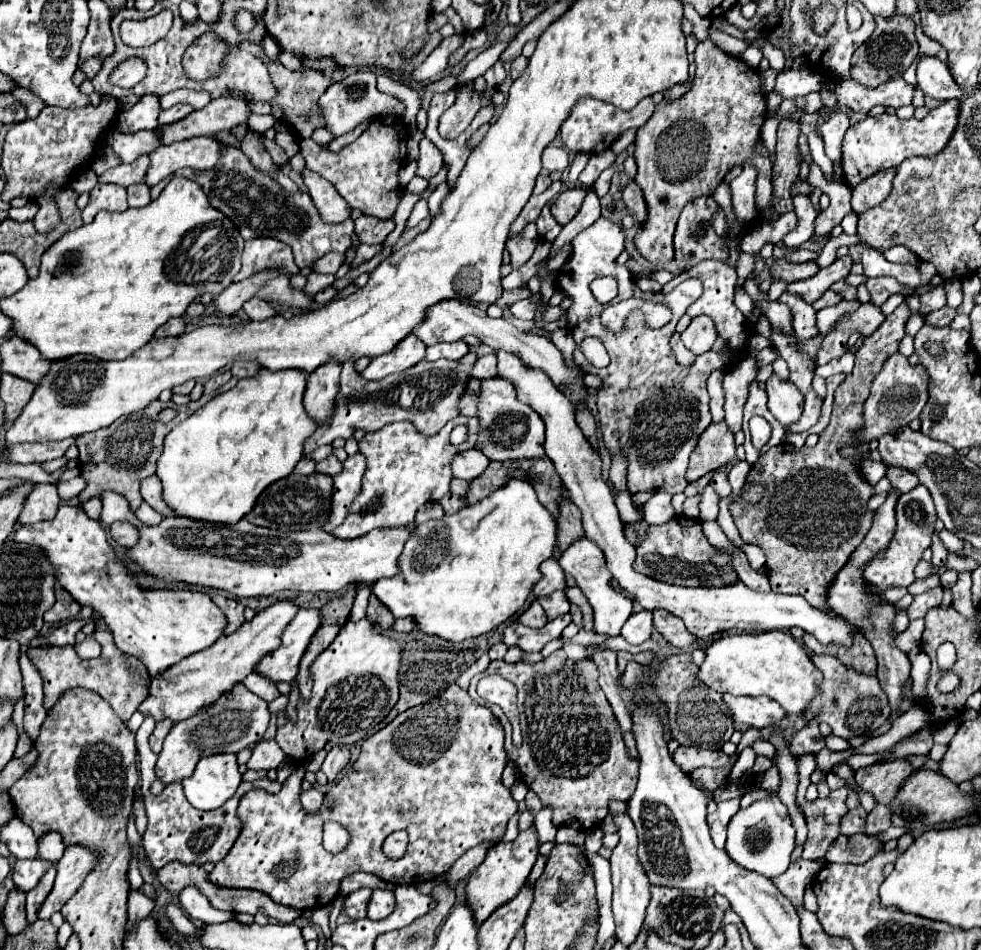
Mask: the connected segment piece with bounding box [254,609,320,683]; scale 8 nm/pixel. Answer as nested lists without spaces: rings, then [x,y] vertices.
[[[300,609],[292,623],[284,629],[282,643],[276,651],[270,651],[256,663],[254,671],[268,677],[272,683],[292,683],[298,673],[298,663],[320,627],[320,611],[318,609]]]

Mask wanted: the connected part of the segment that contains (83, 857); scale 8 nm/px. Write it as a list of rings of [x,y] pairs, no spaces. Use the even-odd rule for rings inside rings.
[[[68,847],[64,851],[64,857],[56,865],[58,875],[52,891],[48,893],[48,899],[40,905],[38,919],[50,919],[52,913],[60,911],[62,905],[74,895],[74,891],[78,891],[78,887],[82,885],[82,881],[86,879],[88,871],[92,871],[94,865],[96,857],[88,849]]]

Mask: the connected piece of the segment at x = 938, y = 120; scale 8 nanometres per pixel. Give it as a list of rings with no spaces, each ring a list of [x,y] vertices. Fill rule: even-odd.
[[[950,99],[944,101],[942,105],[934,107],[928,111],[924,119],[898,119],[896,115],[876,115],[876,117],[866,117],[852,127],[848,127],[844,135],[844,145],[842,145],[842,177],[848,187],[856,187],[860,179],[868,179],[868,175],[874,175],[880,169],[892,169],[898,167],[904,159],[920,155],[920,157],[932,157],[940,153],[950,135],[956,129],[958,123],[958,101]]]

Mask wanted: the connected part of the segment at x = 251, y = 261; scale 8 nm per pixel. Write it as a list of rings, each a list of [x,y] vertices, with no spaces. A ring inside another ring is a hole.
[[[256,237],[246,241],[242,253],[242,269],[234,281],[242,281],[266,269],[278,269],[284,275],[300,273],[300,269],[294,263],[292,249],[286,243],[280,243],[270,237]]]

